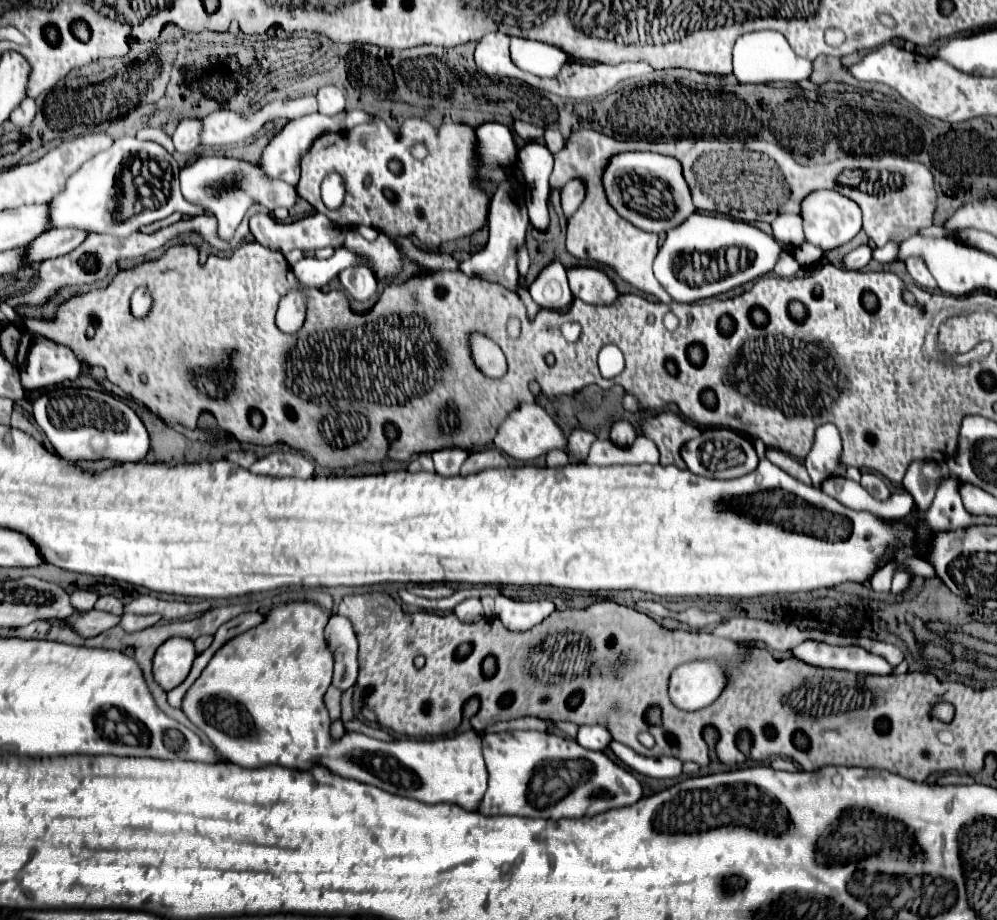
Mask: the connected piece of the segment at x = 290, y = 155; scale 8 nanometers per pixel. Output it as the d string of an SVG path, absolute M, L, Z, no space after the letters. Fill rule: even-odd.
M312 113L312 115L304 115L296 121L290 121L264 149L262 153L262 167L266 169L268 175L273 178L280 178L291 185L296 186L300 179L300 159L304 157L304 153L312 147L314 139L324 135L324 133L338 133L340 131L340 123L344 119L346 113L338 113L338 115L322 115L322 113ZM274 163L274 165L272 165Z

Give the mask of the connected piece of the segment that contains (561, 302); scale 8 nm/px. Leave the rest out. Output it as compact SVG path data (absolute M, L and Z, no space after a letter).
M554 261L546 269L542 269L538 279L530 285L530 295L542 309L554 309L554 311L566 309L574 301L574 295L568 287L568 279L560 261Z

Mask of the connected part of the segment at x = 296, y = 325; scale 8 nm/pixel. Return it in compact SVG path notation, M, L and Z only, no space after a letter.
M290 291L281 299L276 312L276 325L284 333L292 335L304 325L306 317L305 294L303 291Z

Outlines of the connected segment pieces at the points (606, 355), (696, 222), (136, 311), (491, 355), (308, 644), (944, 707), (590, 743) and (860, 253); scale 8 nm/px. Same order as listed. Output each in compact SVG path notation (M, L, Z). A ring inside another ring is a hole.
M608 345L600 351L598 365L600 365L602 377L616 377L624 369L624 357L614 345Z
M692 215L690 219L686 219L686 223L682 223L680 227L674 227L668 231L668 237L664 241L664 245L660 247L656 259L654 259L654 275L656 279L660 281L660 285L674 297L674 301L678 303L692 303L692 301L700 301L700 299L706 299L706 297L714 297L718 293L726 293L738 285L744 285L760 275L766 275L774 269L780 253L788 253L786 247L782 247L772 235L764 233L762 229L750 225L750 223L744 223L744 221L732 221L732 219L726 219L726 217L712 217L712 215ZM728 247L744 247L752 259L750 259L750 265L744 269L744 271L738 271L734 275L728 275L728 277L720 279L716 282L704 282L698 287L692 287L684 281L680 281L674 273L674 259L676 255L680 253L692 253L692 251L722 251L722 249L728 249Z
M140 287L132 293L130 297L130 311L134 317L138 319L144 319L148 313L150 313L150 307L152 307L152 295L146 287Z
M470 333L470 355L476 367L488 377L502 377L506 373L506 359L502 349L482 333Z
M290 601L276 605L266 613L266 623L236 635L218 649L202 675L186 691L182 699L184 715L210 739L216 751L240 767L284 765L290 769L310 769L314 765L328 767L340 777L362 781L382 791L418 799L424 803L456 803L468 811L476 811L488 785L488 771L482 759L482 741L476 731L460 733L452 739L434 741L378 741L374 737L346 731L340 739L330 735L330 717L324 705L324 693L332 683L334 657L324 639L324 627L330 615L312 601Z
M938 703L938 707L934 707L934 717L942 719L944 723L948 723L954 715L954 707L950 703Z
M582 725L578 729L578 735L576 735L576 741L586 747L586 749L592 749L592 751L604 751L608 747L608 743L612 741L610 733L600 727L600 725Z
M860 245L858 249L854 249L854 251L850 251L848 255L842 257L842 265L846 269L858 271L858 269L864 269L870 259L872 259L872 249L868 245Z

